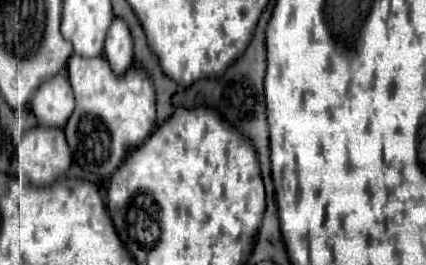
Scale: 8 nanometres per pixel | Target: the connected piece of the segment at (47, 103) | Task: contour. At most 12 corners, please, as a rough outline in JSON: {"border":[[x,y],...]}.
{"border":[[66,73],[44,81],[32,97],[42,125],[64,127],[74,111]]}

